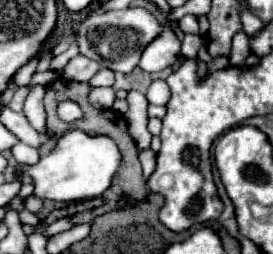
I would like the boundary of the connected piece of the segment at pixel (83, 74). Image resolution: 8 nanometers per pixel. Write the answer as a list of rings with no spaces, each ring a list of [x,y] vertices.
[[[77,55],[73,59],[69,59],[69,63],[63,67],[63,77],[67,81],[89,81],[97,71],[101,69],[101,65],[85,55]]]

